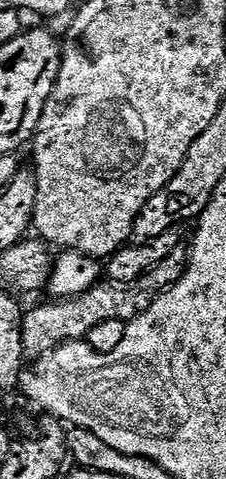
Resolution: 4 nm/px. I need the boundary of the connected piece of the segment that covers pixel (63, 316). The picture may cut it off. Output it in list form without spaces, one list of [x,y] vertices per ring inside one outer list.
[[[185,245],[172,248],[156,268],[148,268],[140,280],[132,280],[132,284],[120,284],[109,280],[99,280],[92,288],[74,298],[49,300],[43,306],[34,306],[25,311],[23,320],[23,348],[27,355],[41,356],[52,352],[57,346],[66,342],[86,340],[92,328],[106,320],[130,322],[136,316],[148,312],[154,301],[166,290],[171,290],[186,271],[190,260],[190,251]]]

